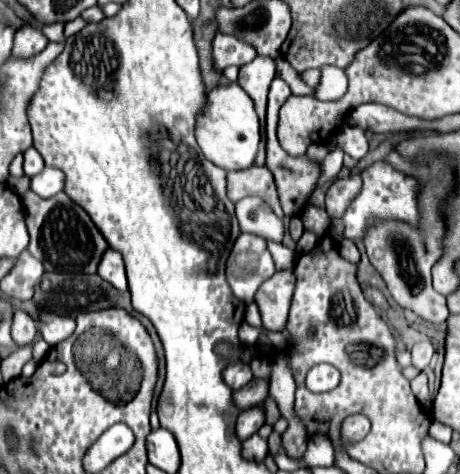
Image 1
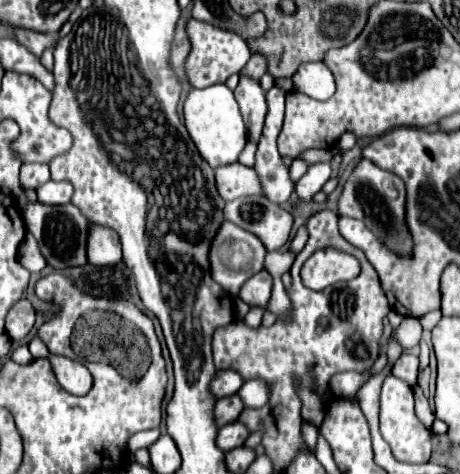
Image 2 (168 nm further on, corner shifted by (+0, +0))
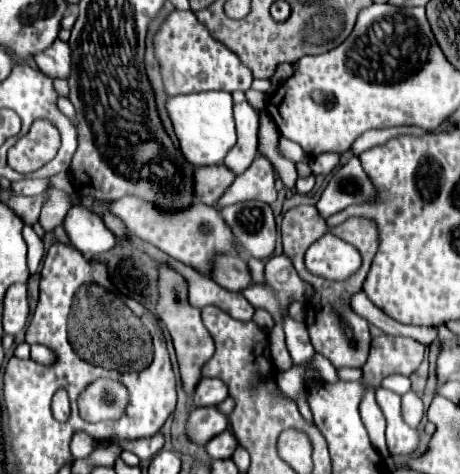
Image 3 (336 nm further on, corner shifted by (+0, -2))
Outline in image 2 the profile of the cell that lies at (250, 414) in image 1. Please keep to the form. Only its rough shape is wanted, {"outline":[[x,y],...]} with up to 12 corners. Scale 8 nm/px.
{"outline":[[242,421],[220,427],[216,443],[220,449],[244,445],[250,435]]}

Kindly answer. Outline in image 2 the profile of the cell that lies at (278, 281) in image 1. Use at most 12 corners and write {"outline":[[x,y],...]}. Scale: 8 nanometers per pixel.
{"outline":[[266,269],[248,279],[240,299],[268,309],[272,275]]}

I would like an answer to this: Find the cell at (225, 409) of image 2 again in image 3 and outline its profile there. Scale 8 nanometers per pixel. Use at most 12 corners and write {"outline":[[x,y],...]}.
{"outline":[[198,407],[188,415],[192,443],[206,445],[228,427],[218,409]]}

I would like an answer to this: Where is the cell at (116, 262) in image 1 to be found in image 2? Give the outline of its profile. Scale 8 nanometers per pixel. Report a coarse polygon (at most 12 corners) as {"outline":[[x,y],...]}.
{"outline":[[90,227],[88,261],[98,267],[122,261],[112,229]]}

